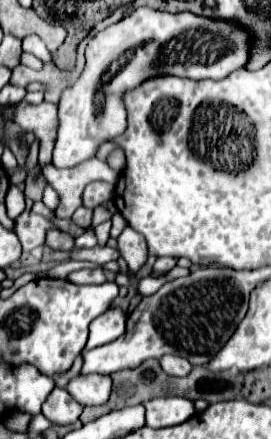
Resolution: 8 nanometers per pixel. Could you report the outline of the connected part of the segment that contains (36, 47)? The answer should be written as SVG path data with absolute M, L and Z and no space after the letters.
M30 34L30 36L26 36L26 38L22 40L22 50L34 54L36 58L40 58L40 60L44 60L44 62L52 62L48 48L44 48L44 42L42 42L40 38L36 38L34 34Z

